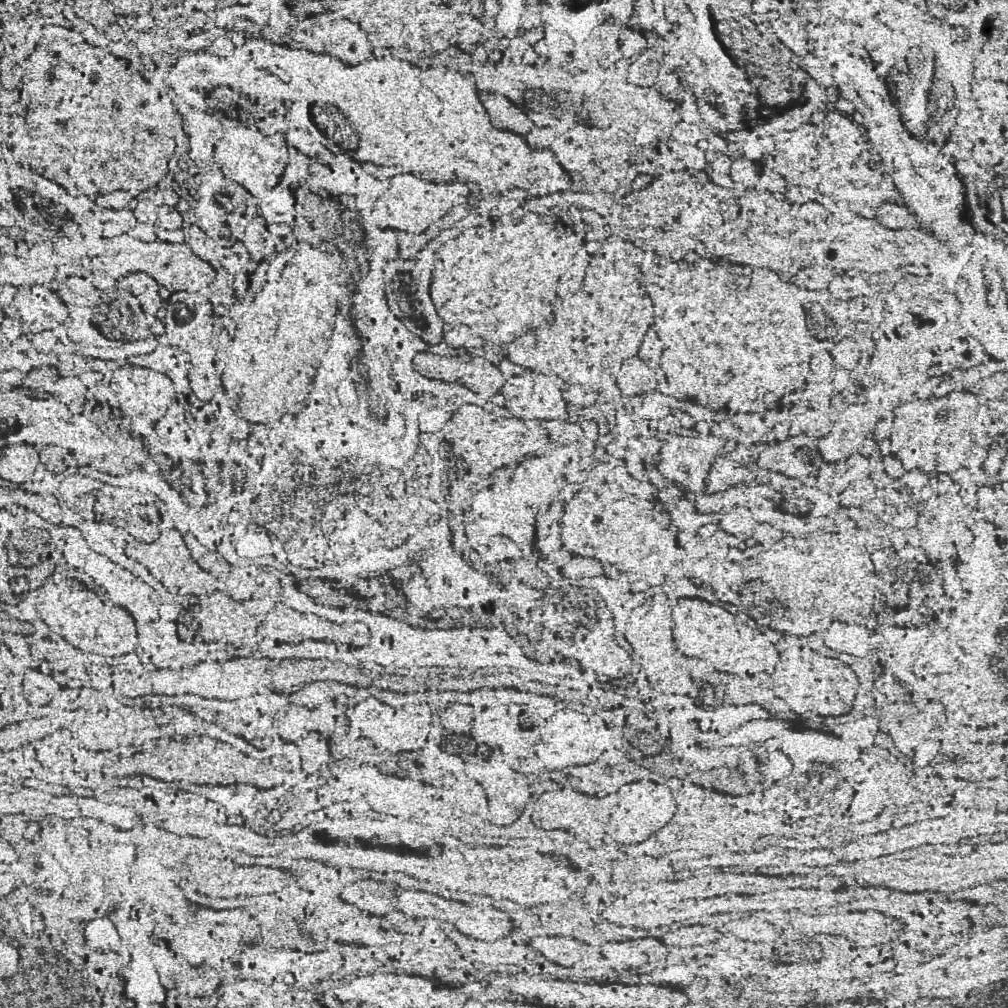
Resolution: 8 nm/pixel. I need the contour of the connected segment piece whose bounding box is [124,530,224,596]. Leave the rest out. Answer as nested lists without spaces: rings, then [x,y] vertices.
[[[166,530],[158,536],[156,542],[152,544],[140,544],[140,542],[130,542],[126,548],[124,548],[124,554],[128,560],[132,562],[138,562],[142,564],[172,596],[188,596],[188,594],[194,594],[194,596],[202,596],[202,594],[212,594],[216,590],[224,590],[224,584],[214,578],[212,574],[204,572],[196,560],[190,556],[190,550],[188,546],[184,544],[184,538],[180,532],[174,532],[174,530]]]

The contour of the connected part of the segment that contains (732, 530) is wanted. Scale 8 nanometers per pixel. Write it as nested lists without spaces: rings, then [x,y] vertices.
[[[734,506],[730,508],[728,512],[724,512],[722,516],[716,518],[718,524],[734,538],[738,538],[740,542],[748,540],[752,536],[752,526],[754,526],[754,520],[752,520],[752,514],[744,508],[744,506]]]

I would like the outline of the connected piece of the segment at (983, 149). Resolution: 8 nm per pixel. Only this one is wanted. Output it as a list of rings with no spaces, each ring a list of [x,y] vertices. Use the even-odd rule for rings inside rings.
[[[980,142],[974,146],[972,150],[972,160],[980,166],[980,168],[992,168],[1000,162],[1000,156],[1002,156],[1002,150],[996,146],[996,144],[988,144],[988,142]]]

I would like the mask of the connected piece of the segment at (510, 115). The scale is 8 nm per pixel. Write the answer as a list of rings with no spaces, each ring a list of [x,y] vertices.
[[[480,94],[480,102],[482,102],[490,122],[496,128],[510,130],[510,132],[514,132],[518,136],[524,136],[532,128],[532,122],[528,120],[528,116],[516,104],[506,100],[506,96]]]

